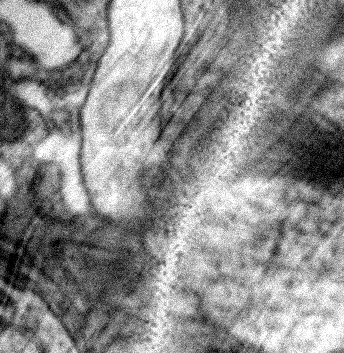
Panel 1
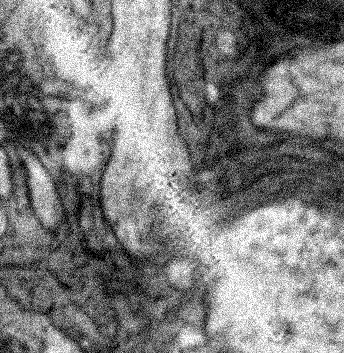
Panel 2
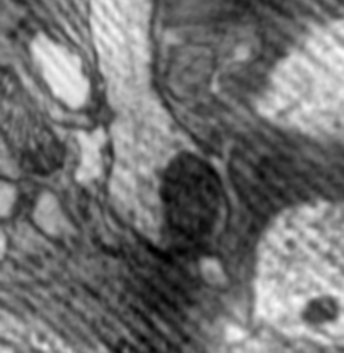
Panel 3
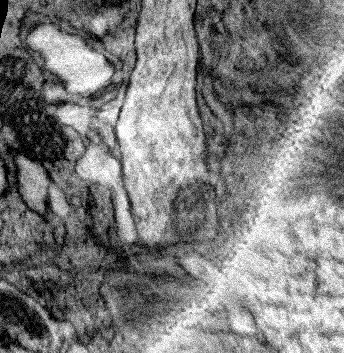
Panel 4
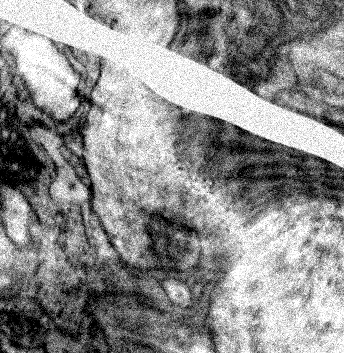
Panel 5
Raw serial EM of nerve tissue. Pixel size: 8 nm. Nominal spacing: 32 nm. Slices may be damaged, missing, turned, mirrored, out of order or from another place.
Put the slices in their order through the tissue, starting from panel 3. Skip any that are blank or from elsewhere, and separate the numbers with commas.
3, 2, 5, 4, 1

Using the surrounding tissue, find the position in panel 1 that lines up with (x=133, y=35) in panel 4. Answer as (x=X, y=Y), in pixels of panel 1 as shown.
(x=104, y=11)

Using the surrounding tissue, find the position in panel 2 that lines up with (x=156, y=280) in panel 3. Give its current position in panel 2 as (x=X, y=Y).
(x=131, y=284)

